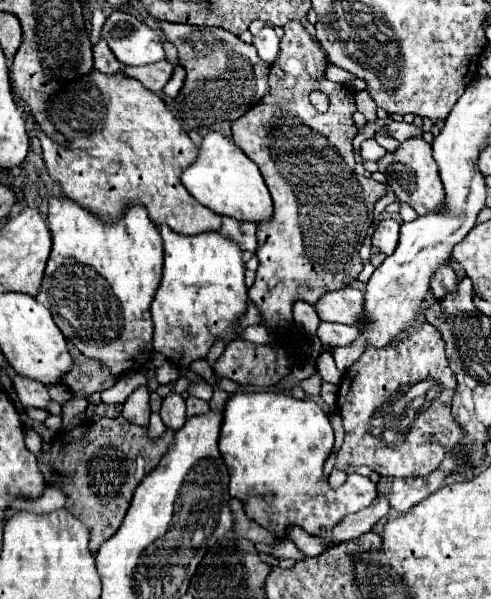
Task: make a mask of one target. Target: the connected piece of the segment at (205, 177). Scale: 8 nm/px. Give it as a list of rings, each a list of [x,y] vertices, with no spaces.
[[[207,132],[199,146],[199,154],[193,164],[189,164],[181,174],[183,186],[195,196],[201,204],[211,208],[217,214],[233,216],[241,222],[269,220],[273,214],[271,194],[265,186],[265,180],[257,164],[235,146],[235,142],[221,132]]]

